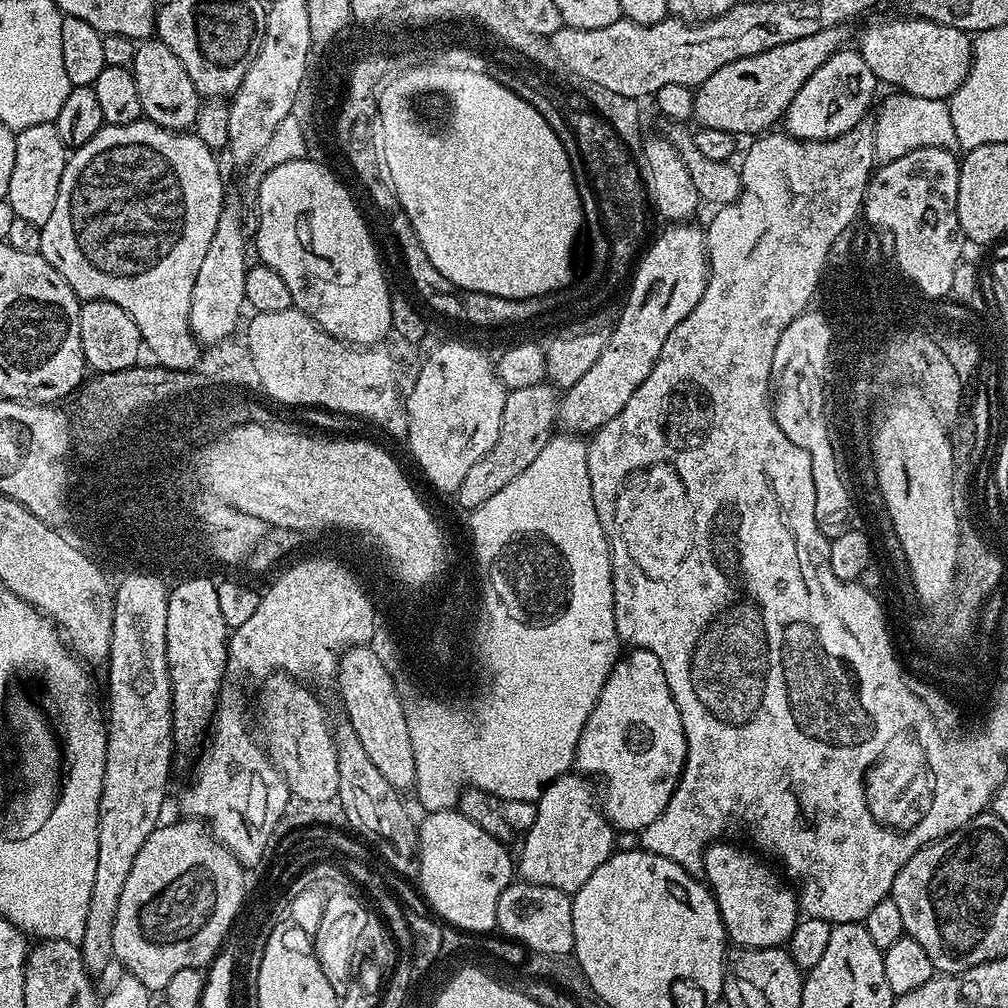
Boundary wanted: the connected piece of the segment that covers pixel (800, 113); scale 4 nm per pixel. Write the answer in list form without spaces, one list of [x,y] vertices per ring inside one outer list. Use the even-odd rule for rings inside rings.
[[[845,46],[839,52],[835,52],[829,60],[822,62],[814,74],[810,74],[808,81],[798,90],[798,94],[790,102],[788,111],[783,117],[782,124],[785,124],[787,135],[795,136],[798,140],[834,140],[836,137],[846,134],[852,128],[858,127],[860,121],[869,115],[868,107],[876,96],[878,81],[876,76],[866,66],[862,54],[858,50],[850,50]]]

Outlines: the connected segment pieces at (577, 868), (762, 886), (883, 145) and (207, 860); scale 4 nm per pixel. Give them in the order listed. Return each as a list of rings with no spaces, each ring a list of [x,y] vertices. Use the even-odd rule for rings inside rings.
[[[580,774],[572,775],[553,780],[535,801],[538,818],[534,818],[534,826],[523,833],[520,856],[518,852],[519,879],[538,886],[554,886],[569,894],[576,893],[586,878],[611,858],[618,837],[617,829],[604,815],[597,789],[596,792],[592,789],[593,781]]]
[[[717,842],[704,852],[704,875],[723,918],[725,935],[743,948],[774,948],[785,945],[800,919],[799,901],[795,891],[764,862],[757,853],[738,848],[732,842]]]
[[[899,90],[891,94],[893,96],[885,98],[880,113],[874,116],[874,150],[877,161],[902,158],[902,154],[910,154],[910,150],[919,148],[952,150],[957,147],[954,122],[950,122],[950,110],[945,101],[922,98]]]
[[[180,818],[177,824],[161,823],[150,834],[150,838],[146,838],[146,842],[142,842],[142,850],[138,850],[138,858],[134,858],[134,866],[130,866],[130,874],[126,878],[126,886],[122,886],[122,898],[118,898],[118,914],[114,918],[114,926],[112,927],[112,954],[118,961],[125,973],[134,978],[138,978],[138,982],[142,982],[142,986],[146,986],[149,993],[163,993],[166,982],[170,982],[177,970],[190,970],[191,968],[204,968],[211,965],[216,958],[216,953],[221,950],[221,945],[232,931],[232,926],[240,915],[239,906],[242,905],[242,895],[240,887],[240,872],[237,871],[236,864],[233,863],[234,853],[225,845],[217,842],[215,836],[212,835],[207,824],[203,820],[195,818]]]

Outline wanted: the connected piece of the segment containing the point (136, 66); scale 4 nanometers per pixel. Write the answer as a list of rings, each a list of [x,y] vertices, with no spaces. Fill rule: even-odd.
[[[158,38],[139,41],[131,69],[134,83],[138,86],[138,99],[142,102],[142,110],[147,119],[171,132],[183,132],[193,127],[202,97],[190,74],[186,74],[186,66],[178,62],[178,54],[174,54],[170,46]]]

